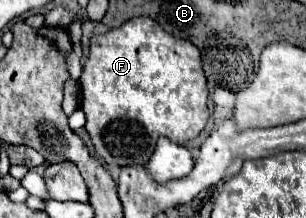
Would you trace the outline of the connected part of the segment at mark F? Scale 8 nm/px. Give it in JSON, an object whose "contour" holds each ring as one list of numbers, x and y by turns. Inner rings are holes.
{"contour":[[134,17,130,21,126,21,124,25,110,29,104,35,94,35,90,39,90,55,86,65,82,67,82,77,80,77,80,91,82,91,82,111,86,113,86,131,90,133,90,139,94,143,94,149,98,153,100,159,106,161,108,167,120,167,120,165,146,165,154,147,156,147,156,139,160,135,168,137,174,143,186,143,194,137,200,135,200,131,204,129,206,121,208,121,208,87,206,87,206,77,202,71,202,59,200,59,200,49,194,47,190,41,186,39,176,39,174,35,166,33,158,23,154,23,150,17]]}

